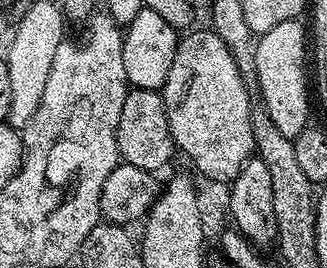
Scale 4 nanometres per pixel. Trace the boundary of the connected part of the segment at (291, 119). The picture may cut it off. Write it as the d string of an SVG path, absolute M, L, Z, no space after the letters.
M300 20L279 23L271 31L256 38L255 71L257 89L267 115L283 135L294 138L299 136L309 121L309 89L305 86L305 29Z

